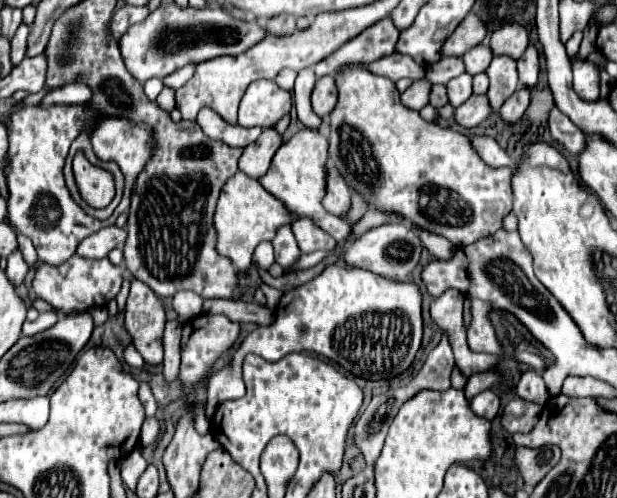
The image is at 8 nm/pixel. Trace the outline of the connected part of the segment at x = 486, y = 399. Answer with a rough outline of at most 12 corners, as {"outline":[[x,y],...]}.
{"outline":[[482,391],[470,409],[492,421],[500,411],[500,397]]}

